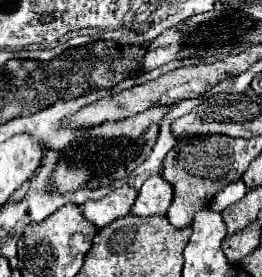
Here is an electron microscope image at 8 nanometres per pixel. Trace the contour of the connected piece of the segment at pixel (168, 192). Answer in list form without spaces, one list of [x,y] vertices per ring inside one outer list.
[[[160,174],[150,176],[138,192],[138,198],[132,206],[132,214],[142,217],[166,215],[168,206],[172,204],[172,198],[174,198],[172,184],[162,180]]]

